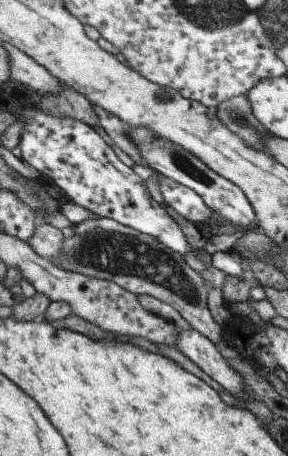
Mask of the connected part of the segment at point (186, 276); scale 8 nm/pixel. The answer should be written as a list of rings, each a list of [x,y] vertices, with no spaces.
[[[102,217],[75,224],[73,233],[73,237],[64,238],[62,241],[61,254],[49,258],[54,266],[69,272],[113,281],[127,292],[136,295],[149,294],[172,306],[195,332],[213,345],[223,342],[223,330],[211,318],[207,308],[208,288],[201,282],[199,274],[191,270],[177,252],[169,250],[165,244],[157,242],[151,236],[140,234],[132,228]]]

